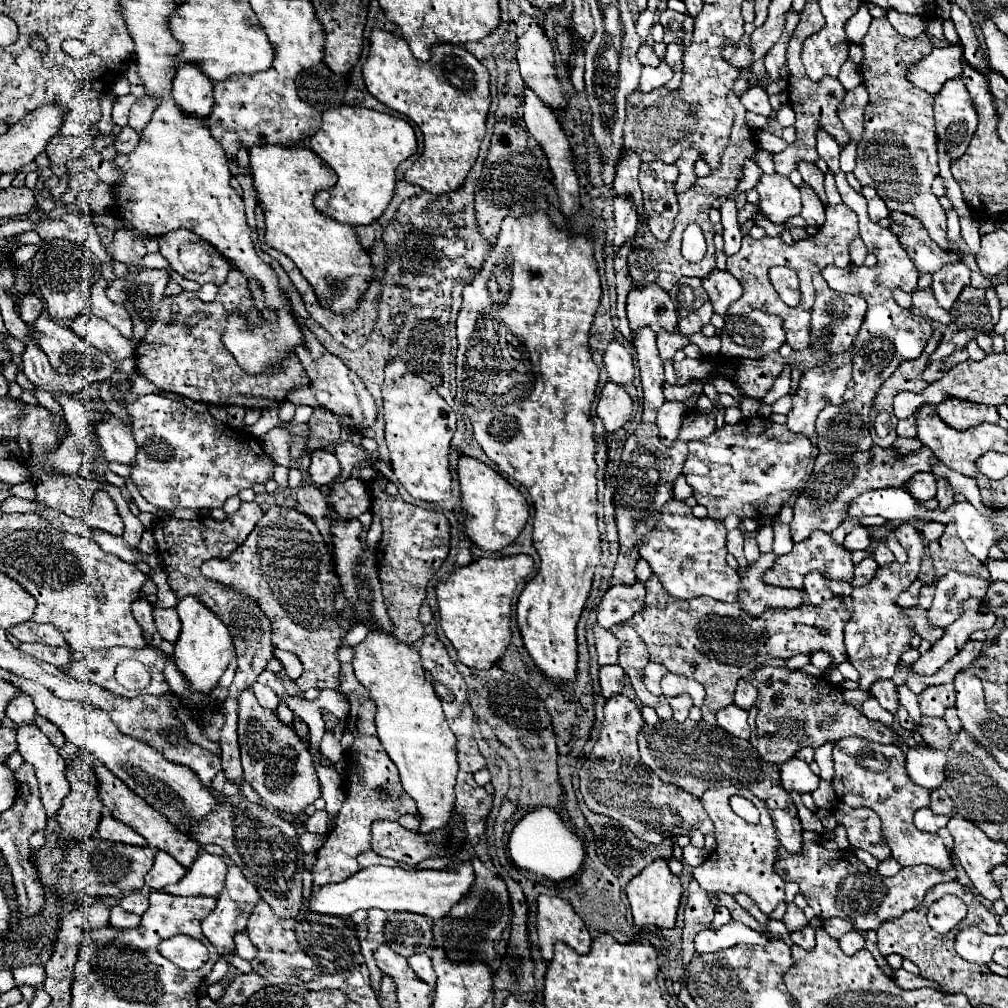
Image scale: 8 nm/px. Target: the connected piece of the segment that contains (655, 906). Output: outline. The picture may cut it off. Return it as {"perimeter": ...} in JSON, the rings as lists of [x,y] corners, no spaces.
{"perimeter":[[[654,860],[638,876],[634,876],[634,880],[630,880],[626,888],[626,896],[628,896],[636,926],[654,924],[658,928],[672,928],[676,922],[676,910],[678,910],[680,896],[682,896],[682,882],[678,876],[674,876],[668,870],[666,860]]]}

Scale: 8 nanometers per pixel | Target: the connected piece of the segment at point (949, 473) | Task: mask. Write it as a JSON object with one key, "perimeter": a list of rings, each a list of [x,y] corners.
{"perimeter":[[[938,462],[934,468],[932,468],[932,474],[934,476],[942,476],[946,480],[950,480],[954,492],[958,494],[964,494],[966,500],[978,510],[978,512],[984,512],[984,514],[992,514],[992,510],[988,506],[982,504],[982,498],[980,498],[980,490],[978,490],[978,484],[974,478],[968,478],[968,476],[962,476],[960,472],[954,472],[950,468],[946,468],[942,462]]]}

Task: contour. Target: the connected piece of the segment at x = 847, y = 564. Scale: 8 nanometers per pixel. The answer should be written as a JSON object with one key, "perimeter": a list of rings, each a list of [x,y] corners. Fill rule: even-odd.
{"perimeter":[[[814,532],[810,538],[802,540],[800,544],[794,544],[792,552],[776,558],[774,566],[770,568],[770,572],[766,572],[764,580],[772,586],[780,586],[780,588],[796,588],[796,590],[802,590],[804,586],[804,576],[810,572],[810,570],[818,570],[820,574],[824,574],[826,578],[830,580],[838,580],[838,582],[852,582],[852,572],[854,572],[854,564],[850,560],[850,554],[840,546],[840,544],[834,544],[834,540],[830,538],[830,534],[826,532]],[[828,568],[828,574],[824,574],[824,570]]]}

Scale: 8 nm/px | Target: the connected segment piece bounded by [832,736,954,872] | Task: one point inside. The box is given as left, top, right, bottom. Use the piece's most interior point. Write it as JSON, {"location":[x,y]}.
{"location":[865,774]}

